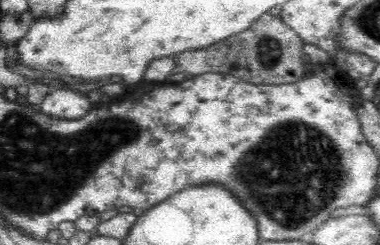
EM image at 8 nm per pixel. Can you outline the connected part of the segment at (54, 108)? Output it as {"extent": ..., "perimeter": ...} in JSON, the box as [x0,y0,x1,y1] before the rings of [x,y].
{"extent":[40,88,95,120],"perimeter":[[[62,88],[44,97],[44,101],[40,105],[40,111],[50,118],[74,120],[89,115],[93,106],[95,104],[89,100],[87,95]]]}

